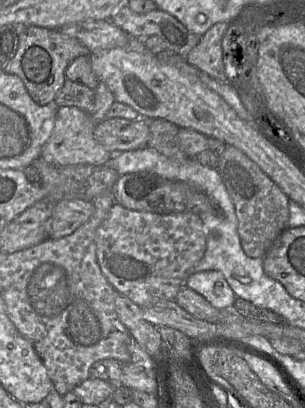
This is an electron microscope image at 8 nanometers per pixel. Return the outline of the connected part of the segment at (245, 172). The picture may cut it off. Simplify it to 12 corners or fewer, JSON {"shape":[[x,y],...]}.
{"shape":[[226,145],[216,169],[243,251],[264,257],[288,228],[289,198]]}

